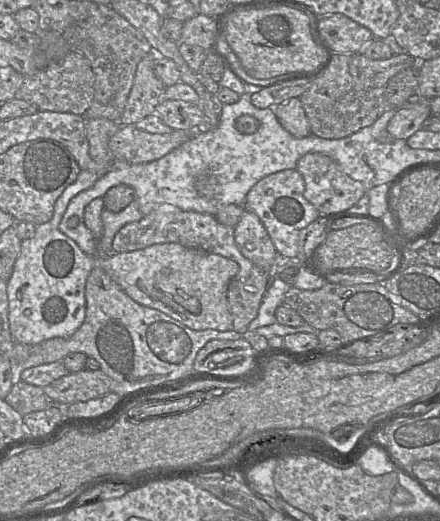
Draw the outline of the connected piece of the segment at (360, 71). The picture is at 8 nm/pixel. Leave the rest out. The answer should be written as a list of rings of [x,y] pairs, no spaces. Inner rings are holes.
[[[361,53],[334,54],[324,73],[311,80],[308,89],[299,97],[311,133],[325,139],[340,139],[372,125],[388,109],[385,86],[389,79],[411,66],[417,66],[418,62],[407,53],[393,54],[390,58],[381,60],[370,59]]]

